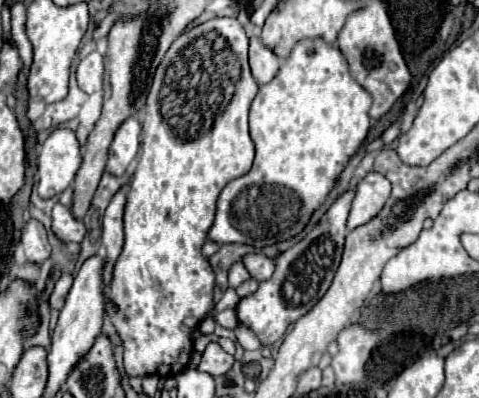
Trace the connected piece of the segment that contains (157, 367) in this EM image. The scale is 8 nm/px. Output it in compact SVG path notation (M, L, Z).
M220 17L220 19L210 19L190 31L184 31L168 49L164 55L162 63L156 69L152 89L148 93L148 113L144 121L144 147L142 155L138 159L136 171L132 175L130 191L128 191L128 201L126 201L126 211L124 211L124 249L120 257L116 259L114 271L112 271L112 281L108 285L108 297L112 297L112 313L108 313L108 319L114 323L122 345L124 345L124 371L128 377L146 377L146 375L158 375L158 377L174 377L188 369L188 363L194 353L194 339L192 333L196 331L196 325L202 317L206 317L214 309L214 285L216 285L216 275L214 269L202 253L202 245L208 239L208 231L214 223L214 213L216 213L216 201L224 185L236 177L242 177L250 171L252 161L254 161L254 145L248 133L248 109L252 99L258 93L258 83L254 81L250 67L248 67L248 37L234 17Z

